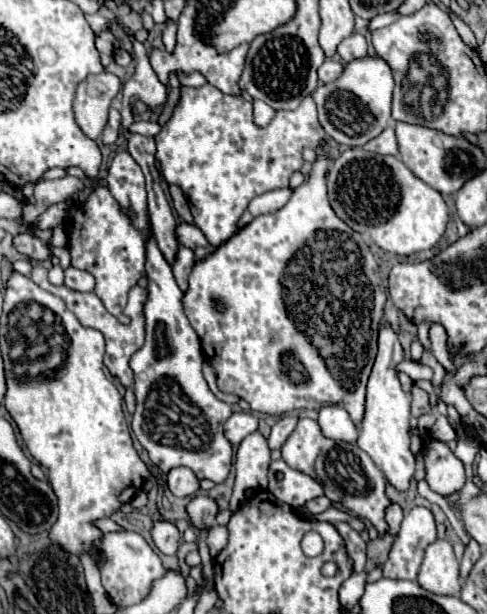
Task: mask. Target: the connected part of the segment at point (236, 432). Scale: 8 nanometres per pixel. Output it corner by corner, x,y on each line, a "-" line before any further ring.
236,412
228,418
228,422
224,424
224,432
226,432
226,438
238,446
248,434
256,432
258,430
258,418
250,412

